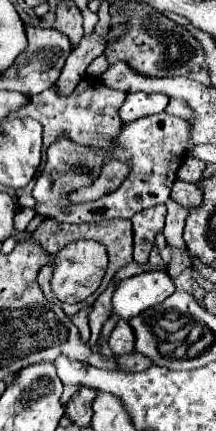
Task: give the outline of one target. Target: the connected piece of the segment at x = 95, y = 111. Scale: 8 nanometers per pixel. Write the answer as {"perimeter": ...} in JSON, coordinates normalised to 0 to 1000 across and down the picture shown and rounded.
{"perimeter":[[[389,179],[324,225],[269,220],[250,206],[213,206],[139,225],[139,244],[93,253],[93,267],[130,267],[204,295],[204,341],[222,341],[278,309],[315,309],[370,336],[481,336],[481,346],[528,350],[546,341],[546,313],[574,299],[574,281],[546,267],[583,216],[509,206],[454,188],[454,179]]]}

